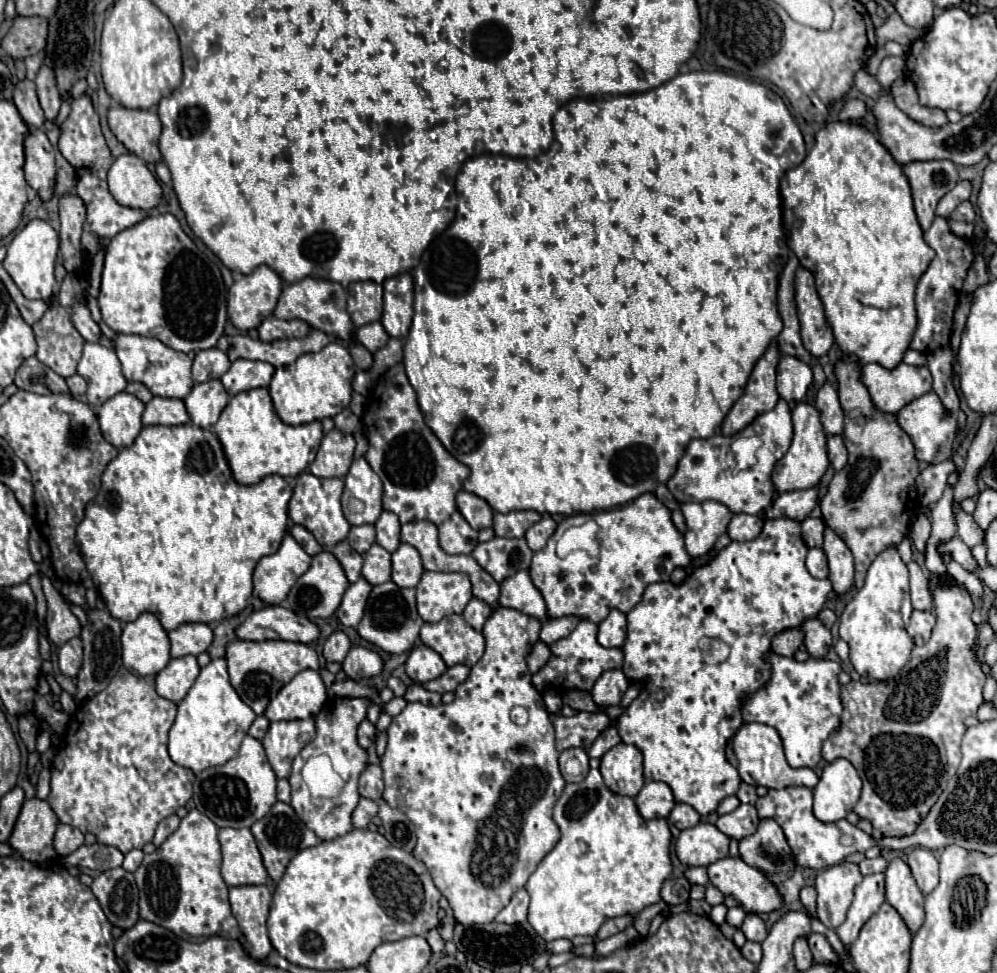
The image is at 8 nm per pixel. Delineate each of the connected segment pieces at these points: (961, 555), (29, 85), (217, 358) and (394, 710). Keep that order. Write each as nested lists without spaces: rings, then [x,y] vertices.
[[[958,536],[948,538],[948,540],[940,540],[938,542],[938,552],[940,552],[940,556],[950,556],[954,562],[962,564],[970,572],[976,570],[976,562],[970,554],[970,548]]]
[[[28,78],[20,80],[14,88],[14,104],[20,112],[20,116],[30,124],[30,126],[36,126],[36,128],[42,128],[44,124],[44,112],[40,108],[40,102],[38,102],[38,96],[36,96],[36,84]]]
[[[218,348],[200,350],[200,352],[196,352],[196,358],[194,358],[192,380],[194,382],[206,382],[212,378],[220,378],[222,374],[226,374],[228,368],[230,368],[230,360]]]
[[[392,698],[392,700],[390,700],[388,704],[384,704],[382,708],[384,708],[386,714],[390,714],[390,716],[394,718],[394,716],[398,716],[398,714],[402,712],[404,706],[406,706],[406,700],[404,700],[404,698]]]

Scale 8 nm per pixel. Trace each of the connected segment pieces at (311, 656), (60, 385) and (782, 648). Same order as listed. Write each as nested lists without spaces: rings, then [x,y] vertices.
[[[234,640],[226,646],[226,662],[230,684],[238,692],[244,704],[248,704],[256,714],[264,714],[268,702],[278,694],[278,690],[290,682],[302,670],[320,670],[318,654],[310,644],[286,642],[286,640],[264,640],[264,642],[244,642]]]
[[[26,358],[22,366],[16,372],[14,384],[20,390],[34,392],[34,394],[70,394],[66,382],[62,376],[58,376],[54,370],[50,370],[46,364],[42,364],[38,358]]]
[[[790,628],[790,630],[784,630],[782,634],[778,634],[772,642],[772,650],[780,656],[788,656],[788,658],[794,658],[794,654],[798,652],[798,646],[802,644],[802,632],[800,628]]]

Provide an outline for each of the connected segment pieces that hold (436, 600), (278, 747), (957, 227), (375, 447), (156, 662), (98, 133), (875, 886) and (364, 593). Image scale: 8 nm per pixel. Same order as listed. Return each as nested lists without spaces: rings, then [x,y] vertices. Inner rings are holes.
[[[424,572],[416,586],[418,614],[424,622],[440,622],[444,616],[462,614],[470,598],[470,580],[460,572]]]
[[[288,720],[270,722],[268,732],[262,740],[266,758],[276,778],[288,778],[294,756],[314,738],[314,720]]]
[[[950,220],[950,230],[960,236],[960,238],[970,238],[974,234],[974,226],[968,224],[968,222],[958,222],[958,220]]]
[[[404,364],[388,368],[378,378],[362,422],[370,442],[364,458],[384,484],[384,510],[394,512],[402,524],[428,520],[438,526],[450,518],[456,510],[454,498],[468,478],[470,468],[458,462],[426,426],[416,402],[416,392],[406,378]]]
[[[140,614],[138,620],[122,628],[122,662],[138,676],[158,674],[170,660],[170,642],[166,630],[154,614]]]
[[[78,80],[72,90],[70,90],[70,116],[60,124],[60,140],[58,140],[58,150],[62,152],[62,156],[74,166],[76,170],[76,186],[74,186],[74,194],[84,202],[86,206],[86,222],[90,226],[90,230],[104,240],[114,238],[114,234],[138,224],[146,214],[142,214],[142,210],[130,210],[124,206],[118,206],[118,202],[114,202],[112,194],[108,192],[106,186],[106,172],[112,166],[114,158],[110,154],[110,148],[104,140],[102,128],[100,128],[100,118],[94,110],[92,98],[86,96],[86,80]]]
[[[884,874],[864,876],[864,880],[854,890],[854,900],[848,908],[846,922],[838,926],[836,930],[836,934],[840,936],[846,948],[850,948],[854,938],[858,938],[858,932],[864,926],[864,922],[880,910],[884,900],[886,900],[884,898]]]
[[[360,578],[358,582],[350,584],[350,588],[344,592],[342,604],[336,610],[336,616],[344,626],[352,626],[352,628],[358,626],[358,622],[362,620],[366,598],[368,598],[370,590],[372,590],[372,586],[364,578]]]

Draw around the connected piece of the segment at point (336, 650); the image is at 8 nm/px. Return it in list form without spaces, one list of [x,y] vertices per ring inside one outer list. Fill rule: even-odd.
[[[342,630],[332,632],[332,636],[324,642],[324,658],[332,660],[332,662],[342,662],[342,658],[348,654],[350,650],[350,640]]]

